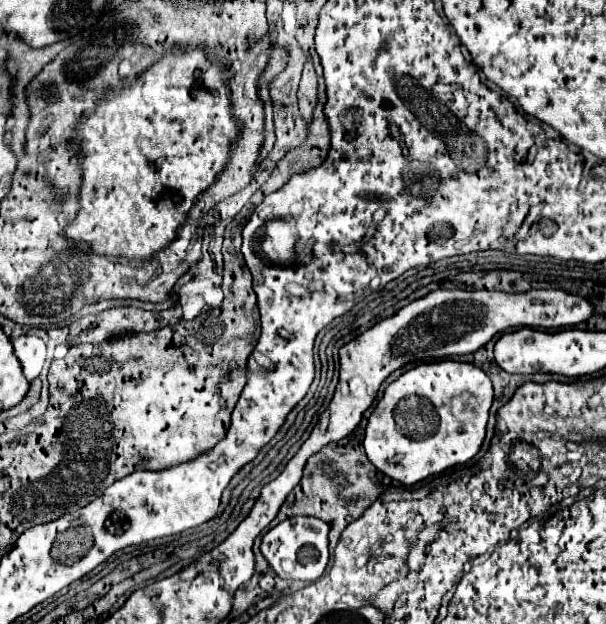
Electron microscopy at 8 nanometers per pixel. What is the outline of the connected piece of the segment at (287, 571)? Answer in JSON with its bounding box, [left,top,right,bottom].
[261,517,329,581]

